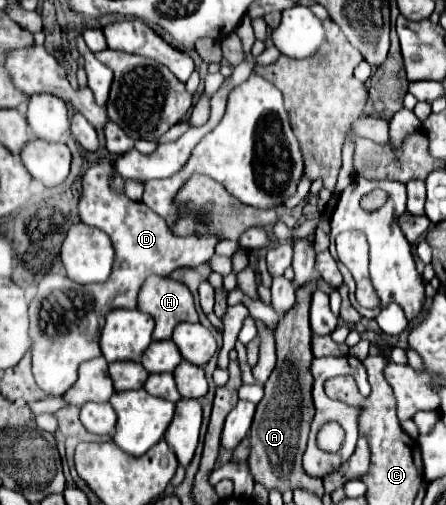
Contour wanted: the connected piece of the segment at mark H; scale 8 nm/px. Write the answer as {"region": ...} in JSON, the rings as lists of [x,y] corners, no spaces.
{"region":[[[149,276],[139,290],[137,308],[153,316],[153,340],[171,338],[175,326],[181,322],[197,322],[197,310],[189,288],[173,278]]]}

